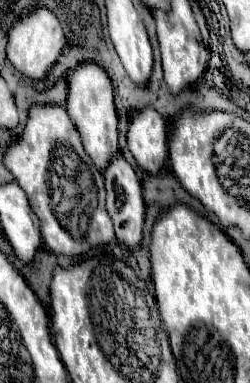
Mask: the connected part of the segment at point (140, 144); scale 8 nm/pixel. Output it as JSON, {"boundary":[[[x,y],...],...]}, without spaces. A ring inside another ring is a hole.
{"boundary":[[[144,107],[132,117],[128,125],[128,149],[144,171],[152,175],[160,171],[168,155],[166,141],[166,121],[156,109]]]}

